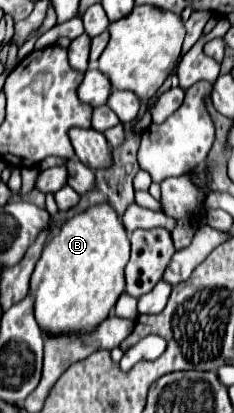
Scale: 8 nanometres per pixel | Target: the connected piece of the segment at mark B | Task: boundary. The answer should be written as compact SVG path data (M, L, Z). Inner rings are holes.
M93 205L67 219L61 231L45 245L31 277L35 317L43 333L87 333L105 321L125 291L123 269L129 261L129 249L123 221L111 205Z

